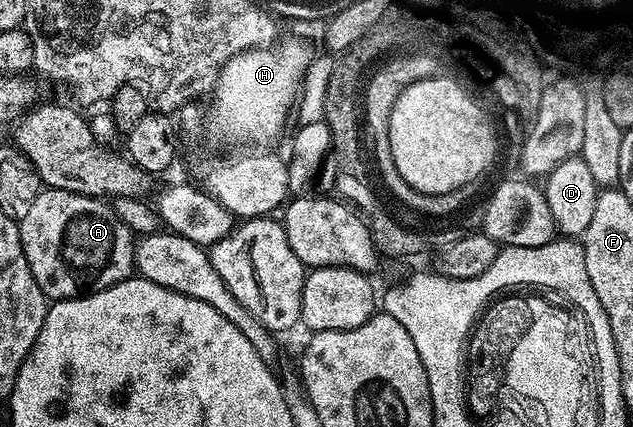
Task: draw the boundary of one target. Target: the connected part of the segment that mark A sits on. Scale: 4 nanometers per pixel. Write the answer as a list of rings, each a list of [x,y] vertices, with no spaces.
[[[42,188],[38,197],[35,199],[31,208],[28,209],[27,215],[19,220],[21,227],[21,242],[23,243],[23,251],[27,255],[27,263],[31,263],[31,275],[35,275],[35,283],[39,283],[39,287],[43,291],[43,295],[50,302],[69,301],[72,297],[86,297],[88,293],[98,293],[107,287],[117,285],[120,281],[126,281],[135,273],[135,234],[125,226],[123,219],[119,219],[119,215],[113,210],[112,204],[108,200],[100,197],[88,197],[87,195],[79,195],[71,191],[63,191],[62,189]]]

